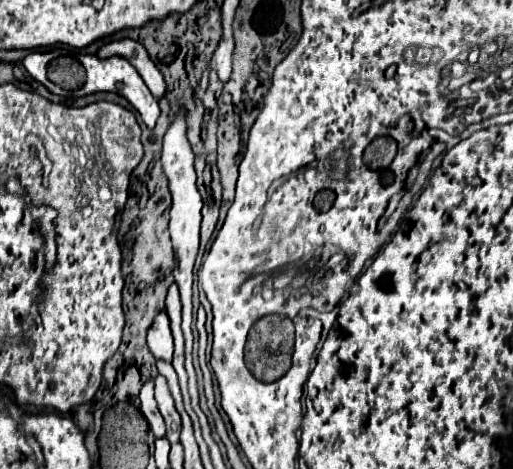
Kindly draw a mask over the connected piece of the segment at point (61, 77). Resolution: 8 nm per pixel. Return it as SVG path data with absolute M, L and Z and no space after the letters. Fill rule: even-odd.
M54 45L44 51L32 51L24 57L24 67L26 71L40 81L46 89L50 89L56 95L72 95L72 97L82 97L88 93L96 91L112 91L124 95L134 109L142 115L142 121L146 123L148 129L154 129L156 119L160 115L158 99L148 91L146 83L140 79L140 73L128 63L128 59L122 59L118 55L100 59L98 55L90 53L80 53L80 49L68 47L68 45Z

